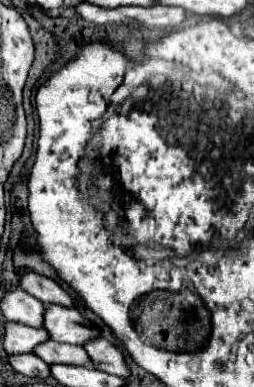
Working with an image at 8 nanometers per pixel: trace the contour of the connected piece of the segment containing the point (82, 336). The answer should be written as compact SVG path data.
M48 304L46 308L44 328L50 332L52 340L84 346L86 342L102 336L100 330L76 308L62 308L58 304Z

